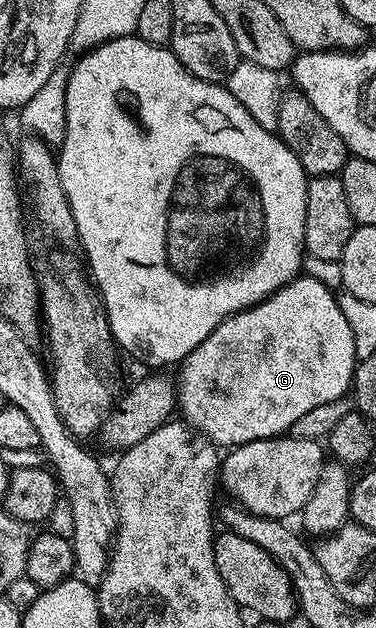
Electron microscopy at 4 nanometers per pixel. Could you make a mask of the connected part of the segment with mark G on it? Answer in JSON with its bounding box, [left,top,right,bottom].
[177,275,358,450]

